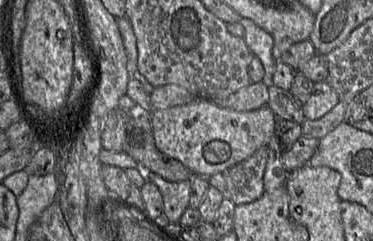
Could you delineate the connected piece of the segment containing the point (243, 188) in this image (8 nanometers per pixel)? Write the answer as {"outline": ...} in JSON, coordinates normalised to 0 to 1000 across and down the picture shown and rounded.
{"outline":[[[702,606],[649,672],[558,734],[558,755],[630,851],[678,838],[710,797],[705,730],[716,656],[718,610]]]}

